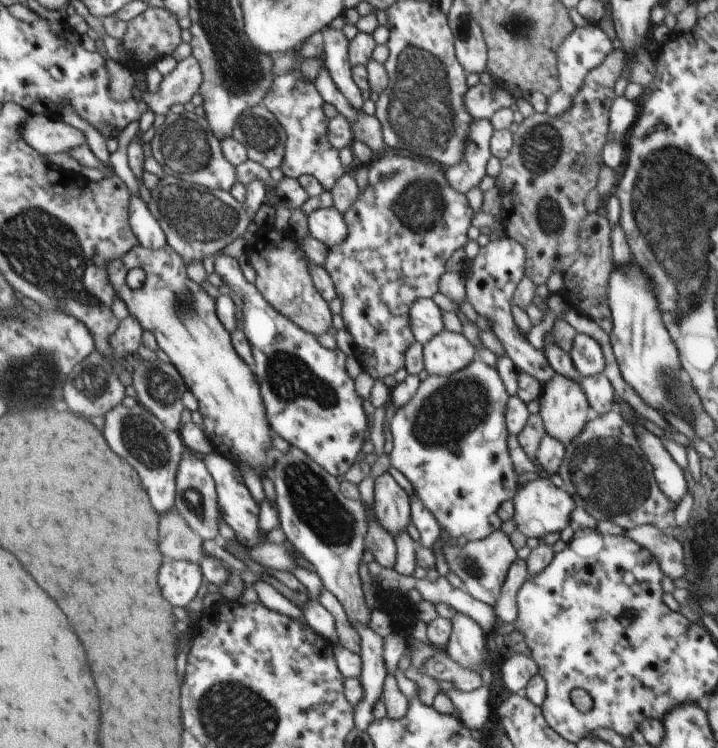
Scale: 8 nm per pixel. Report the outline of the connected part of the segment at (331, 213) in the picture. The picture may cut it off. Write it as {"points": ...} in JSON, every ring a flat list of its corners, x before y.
{"points":[[320,208,306,217,309,234,326,247,336,246,346,240,348,228,346,228,343,214,336,208]]}

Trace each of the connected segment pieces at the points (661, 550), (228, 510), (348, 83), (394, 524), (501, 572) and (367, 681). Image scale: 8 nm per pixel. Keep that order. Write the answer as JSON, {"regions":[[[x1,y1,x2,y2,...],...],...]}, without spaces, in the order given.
{"regions":[[[643,525,626,530,624,536,646,548,656,560,662,573,670,579,684,577,686,566,684,566,684,550,682,544,673,535,664,534,662,529,653,525]],[[209,453,203,459,206,464,210,476,215,482,217,492,218,505,220,513,224,521,236,534,236,541,243,546,256,546,258,542,266,541,266,533,260,534,260,526,258,526,258,512,260,512,260,505,256,504,256,500,252,498,252,494,248,491,246,484,243,482,238,466,235,462,224,458,222,454]],[[326,26,321,31,324,44,324,66,336,88,342,92,342,96,350,102,350,108,356,112,362,112,364,99,360,88,352,80,351,65,348,56,348,38,342,30]],[[388,472,374,480,374,513,392,537,407,532,411,521,410,498]],[[501,529,492,532,484,539,468,541,465,546,459,546,454,540,440,539,434,549,436,551,439,549,444,554,450,570,464,582,466,592,490,607,496,604,500,590,506,581,508,570,512,566,512,562,518,559,517,550,512,546,508,534]],[[291,445,290,450,276,460,272,467,272,480,276,492,279,526,286,534,287,541,296,548,297,554,300,554,311,564,312,570,318,574,322,582,323,589,332,592,336,596,337,600,342,604,349,622,354,624,354,629,360,636,361,652,359,656,362,662,362,671,359,680,360,684,362,684,364,696,358,702,358,706,353,708,353,722,358,730,367,731,370,724,375,720,373,716,374,704,381,699,387,672,384,658,382,658,384,639,368,626,368,622,371,622,373,609,368,608,368,604,366,604,364,592,362,591,362,582,358,574,360,561,363,560,366,532,368,532,366,508,364,508,362,501,346,498,340,491,337,478,326,472,312,458,309,458,306,452,302,452,296,446]]]}

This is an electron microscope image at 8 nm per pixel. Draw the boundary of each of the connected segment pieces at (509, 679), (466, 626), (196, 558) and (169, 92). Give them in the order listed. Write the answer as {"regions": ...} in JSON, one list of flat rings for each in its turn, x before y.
{"regions":[[[514,654,502,664,502,681,510,694,522,693,528,682,538,673,536,662,530,656]],[[457,613,452,619,452,633,445,649,447,656,462,668,478,673,486,663,488,635,472,618]],[[175,507,160,518,160,552,164,556,199,563,206,556,202,545,203,540,186,526,186,520,182,520]],[[191,54,181,58,176,68,162,76,162,82,155,93,148,92,144,104,154,115,169,113,170,104,190,104,192,98,199,93,202,85,202,72,198,60]]]}

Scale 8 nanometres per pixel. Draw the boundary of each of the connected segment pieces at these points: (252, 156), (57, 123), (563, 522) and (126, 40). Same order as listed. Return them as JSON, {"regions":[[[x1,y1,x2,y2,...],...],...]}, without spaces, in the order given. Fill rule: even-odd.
{"regions":[[[263,104,252,106,238,118,232,137,246,148,249,160,268,171,280,168,287,136,284,128]],[[44,114,30,115,22,126,22,138,28,146,44,155,66,153,87,142,78,128,66,124,59,117]],[[544,475,517,488,516,494,512,496,512,504,514,504,512,518,514,518,516,530,522,532,527,538,537,539,544,539,547,534,553,532,561,533,566,526,570,525,570,514,574,508,577,508,572,496,562,488,554,486,549,477]],[[148,8,128,21,128,29,121,42,128,50,130,68,146,70,154,60,177,53,182,41,179,19,164,8]]]}

